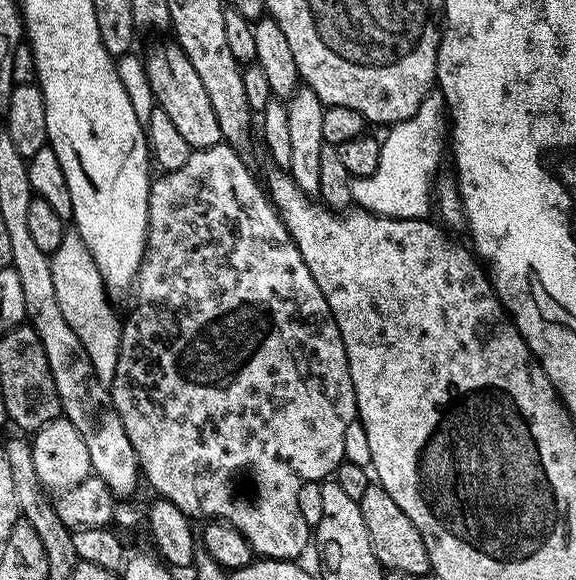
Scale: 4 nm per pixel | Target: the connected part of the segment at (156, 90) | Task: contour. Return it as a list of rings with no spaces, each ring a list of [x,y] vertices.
[[[174,42],[153,45],[145,53],[145,65],[156,105],[163,108],[165,114],[169,114],[169,119],[175,123],[192,150],[220,143],[223,140],[221,126],[217,126],[217,114],[213,114],[213,106],[209,106],[209,94],[205,94],[201,78],[193,74],[193,62],[189,62],[179,45]]]

